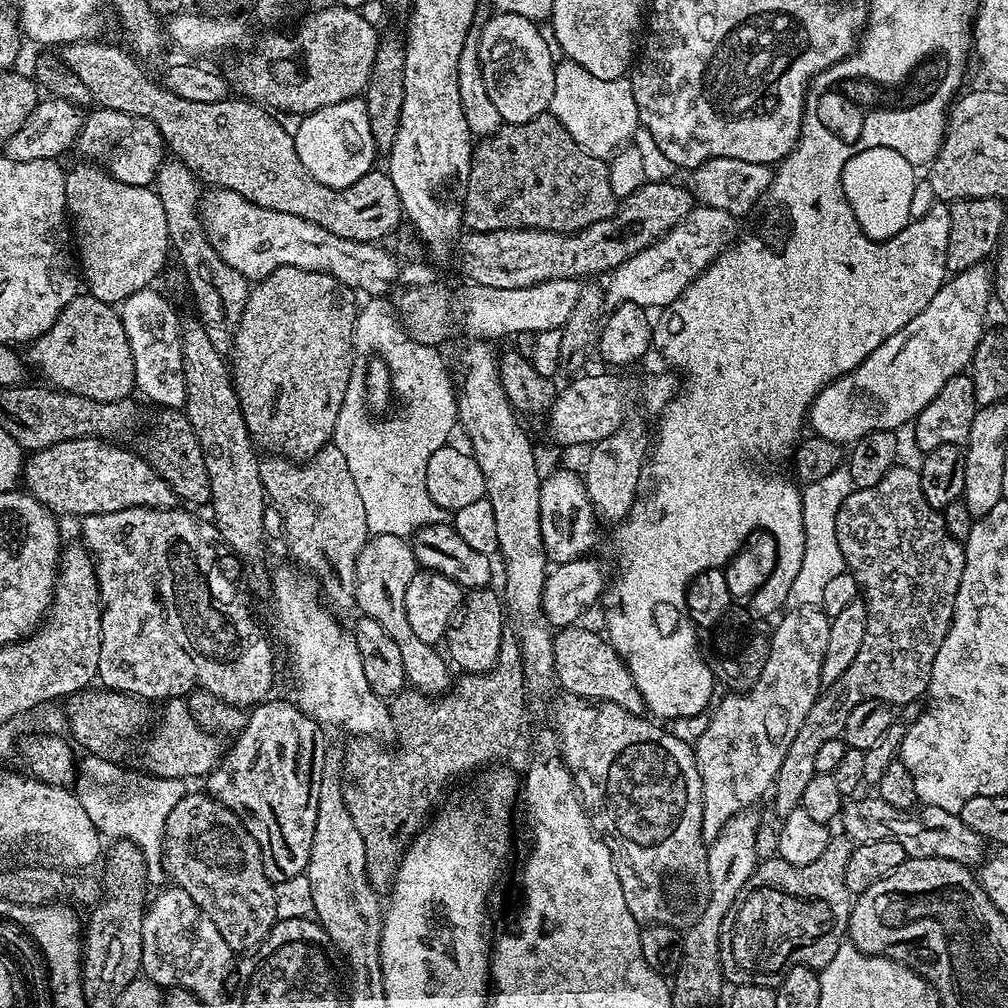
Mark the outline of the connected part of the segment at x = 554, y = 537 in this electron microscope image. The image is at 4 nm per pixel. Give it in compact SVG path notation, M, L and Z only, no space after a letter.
M579 471L556 472L553 476L543 477L540 486L540 529L549 561L564 564L568 560L587 557L591 553L588 551L596 544L596 524L598 520Z

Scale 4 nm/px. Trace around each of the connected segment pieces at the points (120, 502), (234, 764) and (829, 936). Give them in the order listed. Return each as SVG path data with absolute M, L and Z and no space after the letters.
M91 436L58 442L49 448L37 448L25 459L22 484L29 496L45 504L53 514L83 518L96 512L117 512L127 508L175 508L178 497L174 490L150 467L143 455L127 452L116 442Z
M269 698L262 704L257 704L251 709L245 728L231 742L232 749L223 753L222 759L217 764L214 771L207 777L207 791L216 797L218 802L222 802L222 806L226 806L231 810L238 819L246 826L246 830L250 830L250 834L254 838L254 842L258 842L260 853L262 854L262 862L264 869L268 875L268 879L277 882L286 879L292 879L295 876L305 875L308 867L308 859L310 858L310 846L314 842L314 826L318 822L318 789L322 786L322 774L324 773L324 757L326 755L326 743L324 744L325 729L321 727L317 721L311 716L307 716L302 709L295 703L287 704L284 700L275 700Z
M843 834L833 835L826 850L806 866L794 866L775 858L760 860L754 874L742 886L736 903L726 914L720 931L720 965L729 985L753 984L775 989L795 968L825 968L845 943L848 919L854 903L853 893L846 886L846 862L850 862L853 841Z

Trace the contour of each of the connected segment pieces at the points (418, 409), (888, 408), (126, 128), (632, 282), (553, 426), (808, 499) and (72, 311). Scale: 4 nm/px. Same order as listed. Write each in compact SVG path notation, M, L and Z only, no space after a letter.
M372 298L356 313L352 347L357 357L379 358L388 367L394 396L404 403L400 416L372 420L366 392L359 383L348 385L331 443L342 450L366 506L366 526L373 536L394 534L411 537L425 524L439 524L442 511L427 492L426 468L434 452L447 445L448 435L458 428L457 385L448 377L448 364L439 347L423 344L398 319L384 298Z
M987 263L975 264L974 267L957 272L951 278L945 279L944 285L938 290L938 294L934 294L934 298L930 298L930 306L926 306L926 310L922 310L922 314L910 318L910 322L906 322L906 326L902 326L902 330L890 334L890 338L886 338L886 342L882 342L882 346L878 346L878 350L874 350L874 354L867 356L853 372L846 373L842 378L838 378L832 384L827 384L823 388L815 400L813 400L806 417L807 423L812 428L811 431L815 435L821 436L835 444L851 446L871 432L891 432L900 430L903 424L911 425L919 412L926 410L926 406L930 406L930 402L939 394L942 386L946 386L946 382L950 382L950 378L961 375L971 365L974 350L986 331L984 319L988 316L988 303L992 304L994 300L993 279L993 269Z
M97 107L89 111L80 128L75 151L80 151L85 161L99 161L109 175L130 186L146 187L155 181L156 173L166 160L166 145L158 126L145 116L121 116L109 108Z
M695 205L682 223L609 275L604 284L604 308L611 310L626 301L649 310L662 310L673 304L735 239L736 224L737 219L728 211Z
M600 372L597 376L580 376L572 380L568 388L561 387L556 393L556 401L546 413L548 432L560 444L585 444L591 446L605 440L625 423L624 392L616 376Z
M841 466L834 470L834 474L826 474L826 478L818 478L818 482L807 485L803 489L804 497L804 557L802 570L798 570L798 578L794 578L792 589L788 595L789 601L796 606L819 605L822 593L830 578L836 577L839 572L845 571L846 565L842 558L842 550L838 546L836 533L836 519L842 502L854 491L854 485L847 467Z
M77 294L77 296L72 299L68 305L62 310L62 314L58 314L58 318L54 322L54 326L50 326L50 330L46 330L46 334L42 334L34 341L31 341L30 347L32 348L28 352L27 359L30 361L32 359L32 364L45 376L47 383L51 387L61 391L61 392L73 392L79 396L85 396L91 400L96 400L97 402L118 402L119 400L129 399L133 395L134 389L136 387L136 359L132 357L132 344L128 340L128 331L122 326L120 321L119 311L113 305L107 304L106 302L99 301L98 298L91 296L89 294Z

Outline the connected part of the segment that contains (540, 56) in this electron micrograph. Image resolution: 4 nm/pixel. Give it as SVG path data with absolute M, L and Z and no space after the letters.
M497 11L495 15L480 28L480 65L486 90L504 124L525 124L549 111L557 61L552 60L553 49L546 36L544 41L543 34L536 29L537 21L509 12Z

